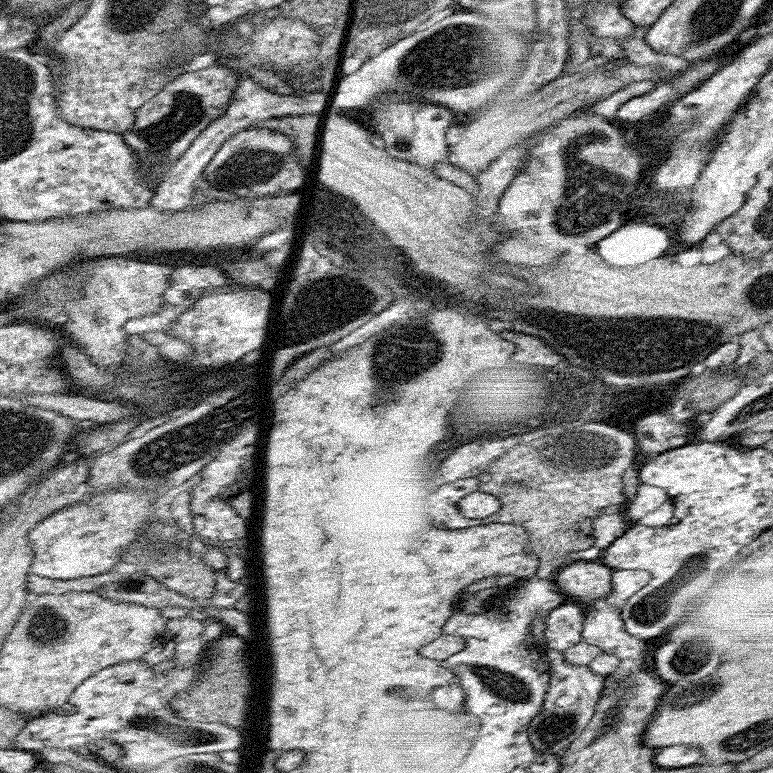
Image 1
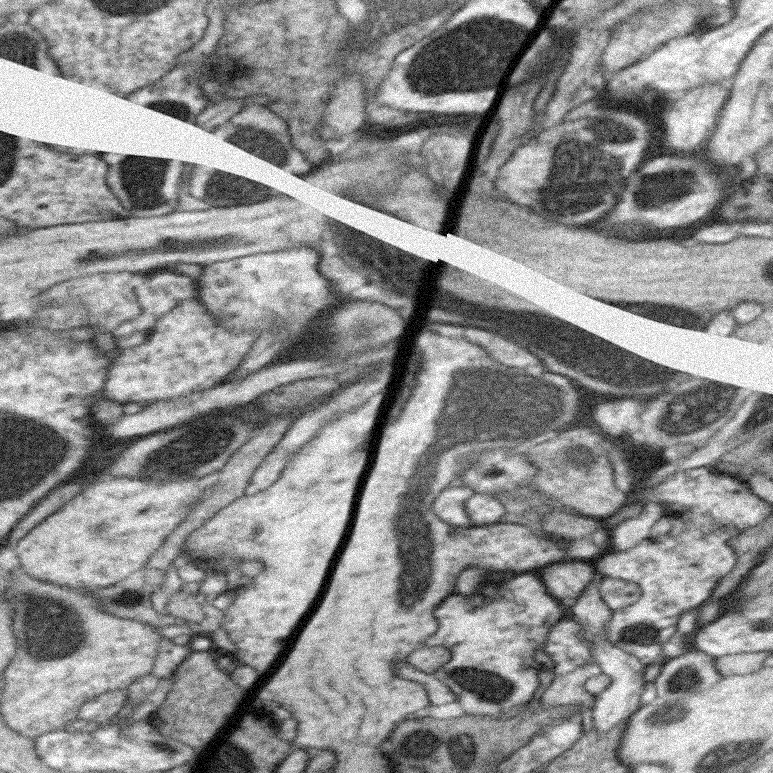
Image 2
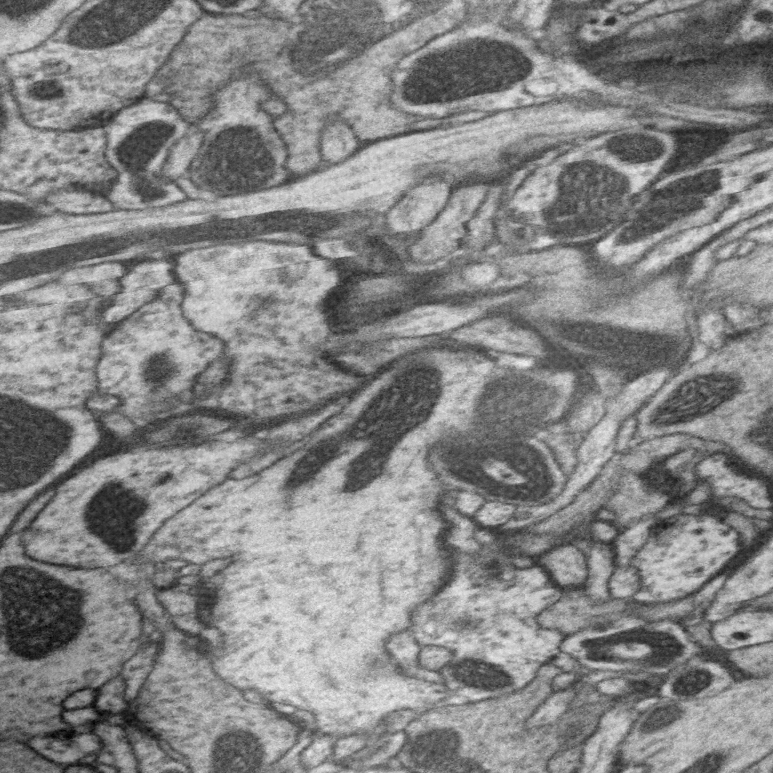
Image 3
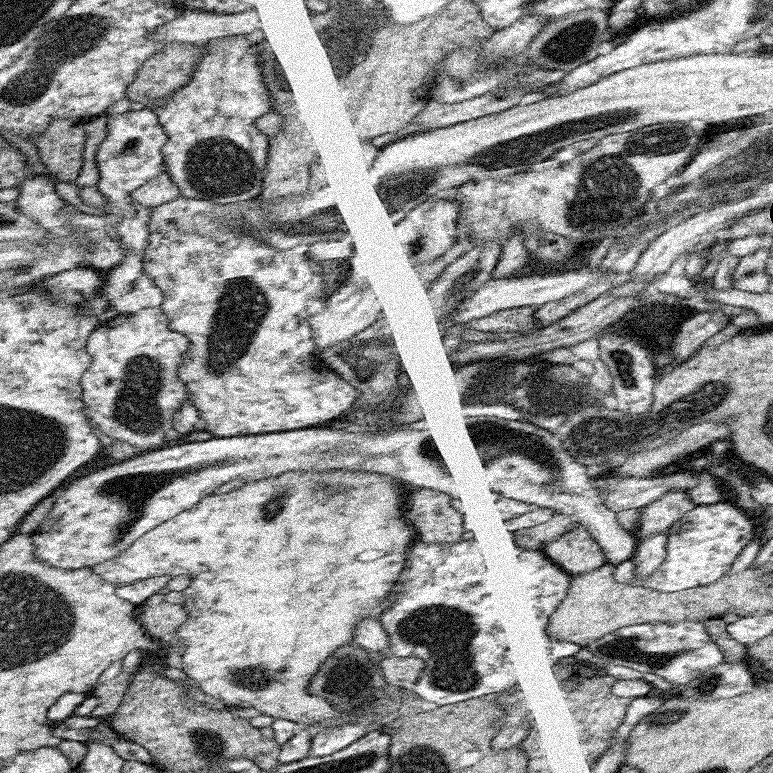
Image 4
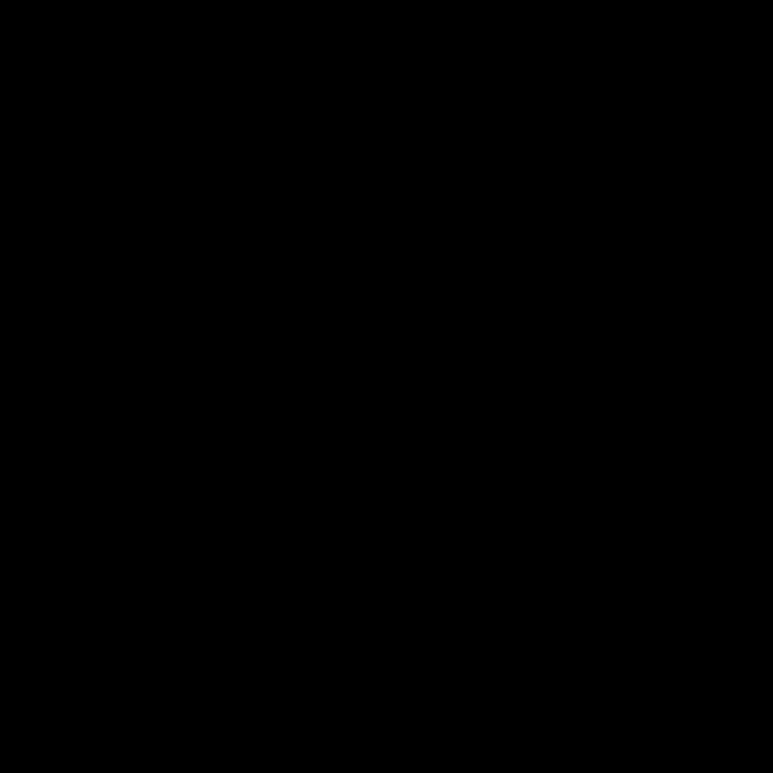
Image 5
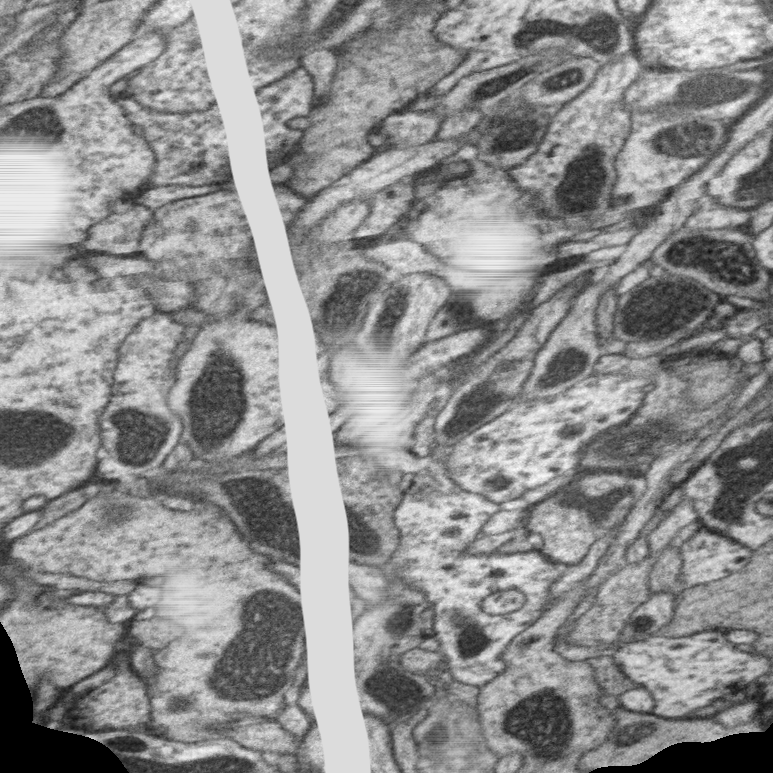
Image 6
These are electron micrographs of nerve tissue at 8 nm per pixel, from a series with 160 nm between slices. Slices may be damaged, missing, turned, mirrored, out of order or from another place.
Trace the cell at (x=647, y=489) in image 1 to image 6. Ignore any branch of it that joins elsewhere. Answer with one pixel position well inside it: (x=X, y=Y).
(x=655, y=614)

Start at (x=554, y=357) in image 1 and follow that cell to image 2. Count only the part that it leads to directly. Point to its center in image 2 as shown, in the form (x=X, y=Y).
(x=510, y=354)

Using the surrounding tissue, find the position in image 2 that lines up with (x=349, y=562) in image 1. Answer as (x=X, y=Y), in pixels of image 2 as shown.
(x=353, y=570)

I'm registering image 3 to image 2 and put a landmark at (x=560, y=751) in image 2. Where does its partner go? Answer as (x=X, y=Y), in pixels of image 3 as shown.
(x=570, y=744)

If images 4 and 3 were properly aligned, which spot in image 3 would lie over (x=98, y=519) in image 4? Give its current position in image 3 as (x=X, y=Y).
(x=107, y=516)

